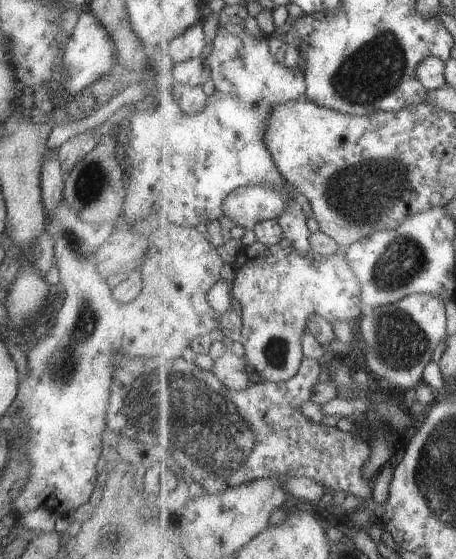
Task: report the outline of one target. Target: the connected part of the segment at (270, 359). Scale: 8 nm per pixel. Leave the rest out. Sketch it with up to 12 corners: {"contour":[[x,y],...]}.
{"contour":[[244,246],[246,364],[291,380],[315,312],[365,315],[347,247]]}

